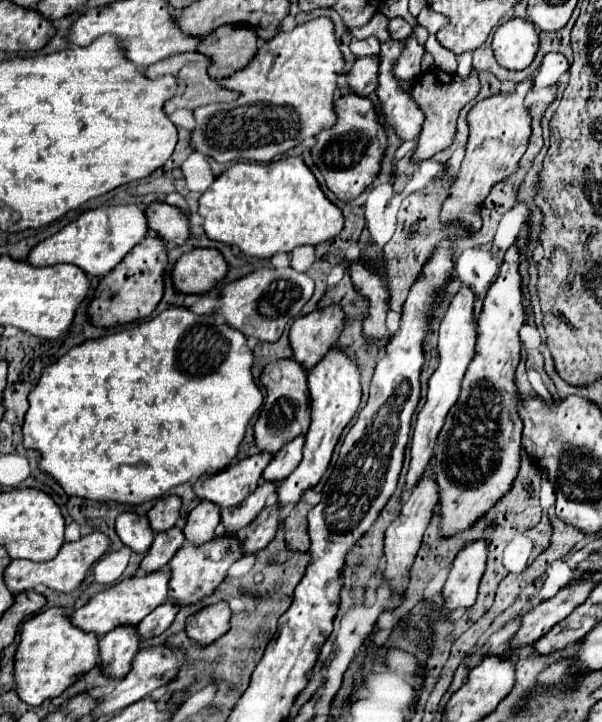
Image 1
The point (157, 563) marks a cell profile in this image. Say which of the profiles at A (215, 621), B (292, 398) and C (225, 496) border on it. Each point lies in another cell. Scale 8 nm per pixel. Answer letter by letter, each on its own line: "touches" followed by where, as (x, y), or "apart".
A: apart
B: apart
C: apart

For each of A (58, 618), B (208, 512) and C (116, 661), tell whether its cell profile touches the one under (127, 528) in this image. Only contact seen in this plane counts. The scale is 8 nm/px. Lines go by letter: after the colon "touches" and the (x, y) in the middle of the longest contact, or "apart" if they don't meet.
A: apart
B: apart
C: apart

